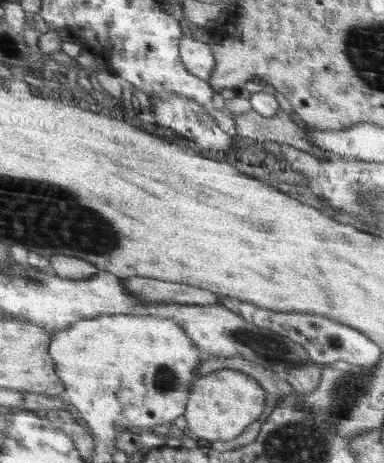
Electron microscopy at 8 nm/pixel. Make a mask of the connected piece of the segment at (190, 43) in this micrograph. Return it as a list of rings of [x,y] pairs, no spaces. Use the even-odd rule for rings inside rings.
[[[192,36],[186,37],[186,40],[181,40],[181,55],[191,73],[210,80],[216,68],[216,55],[207,42]]]

